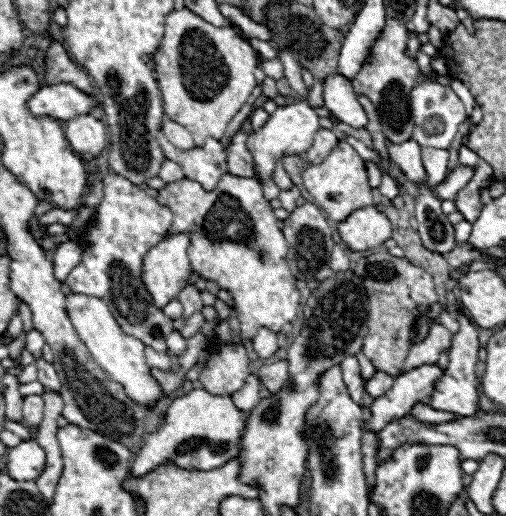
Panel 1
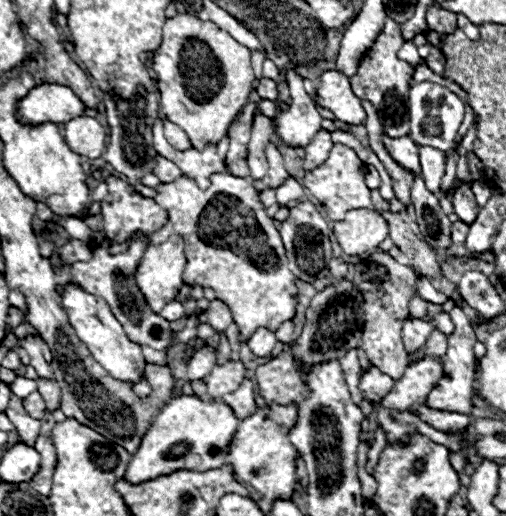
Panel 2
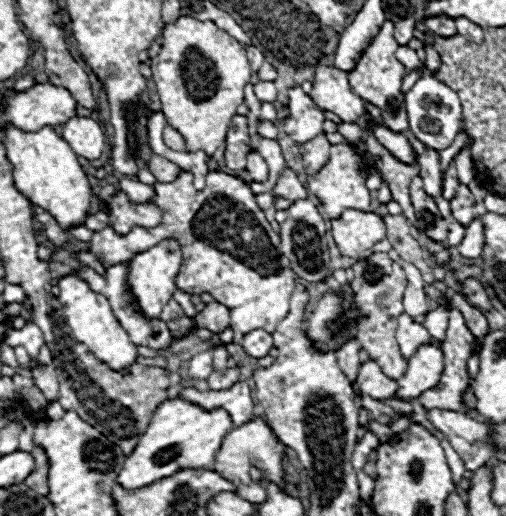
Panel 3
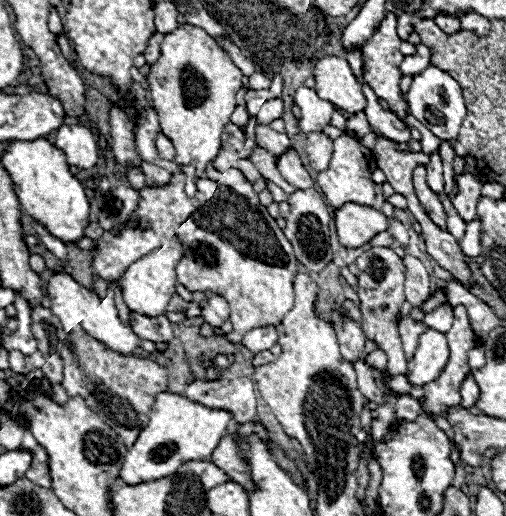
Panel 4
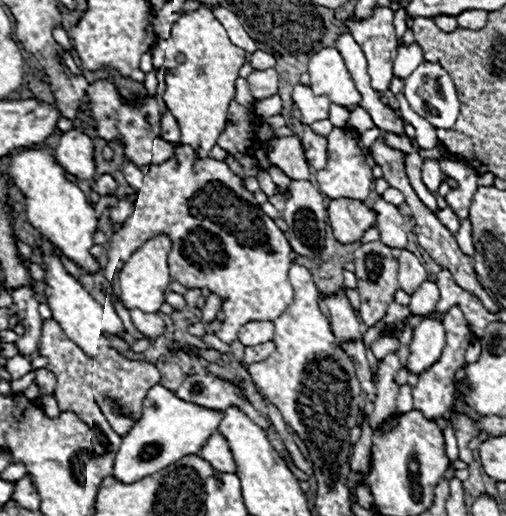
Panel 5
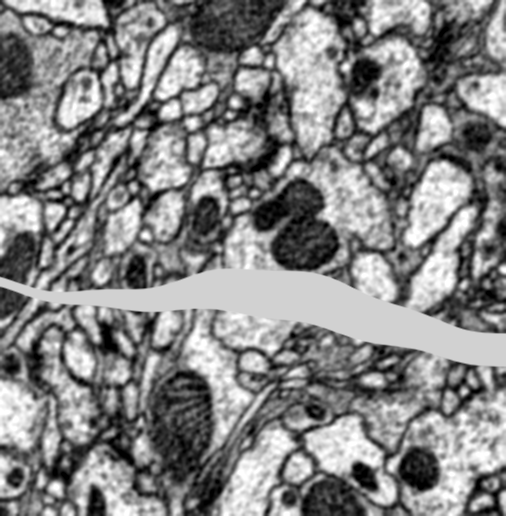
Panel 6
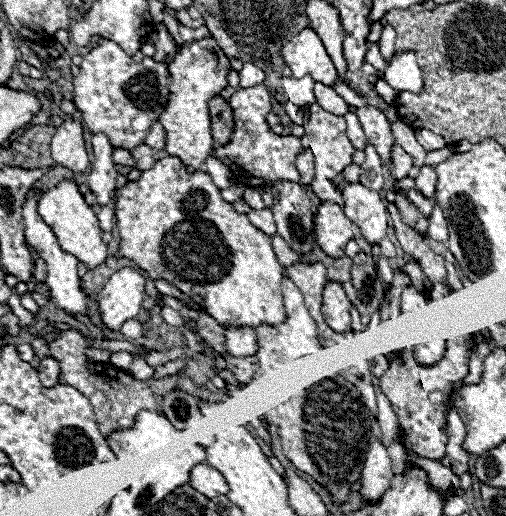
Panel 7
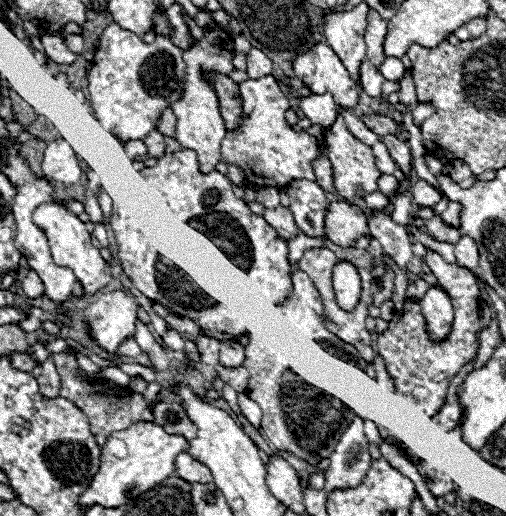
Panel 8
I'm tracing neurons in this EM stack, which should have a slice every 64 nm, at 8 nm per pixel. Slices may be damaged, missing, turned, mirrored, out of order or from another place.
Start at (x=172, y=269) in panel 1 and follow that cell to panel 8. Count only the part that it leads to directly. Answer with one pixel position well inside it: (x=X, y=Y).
(x=113, y=318)

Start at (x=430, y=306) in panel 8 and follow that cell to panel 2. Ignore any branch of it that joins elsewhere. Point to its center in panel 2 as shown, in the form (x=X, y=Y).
(x=420, y=379)

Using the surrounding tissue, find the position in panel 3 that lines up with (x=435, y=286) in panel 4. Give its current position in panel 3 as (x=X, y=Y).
(x=430, y=294)

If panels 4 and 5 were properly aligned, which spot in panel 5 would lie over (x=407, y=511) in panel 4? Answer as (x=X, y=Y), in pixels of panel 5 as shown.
(x=404, y=505)

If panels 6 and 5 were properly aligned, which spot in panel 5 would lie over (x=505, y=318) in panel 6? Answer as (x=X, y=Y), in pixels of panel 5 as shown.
(x=0, y=347)

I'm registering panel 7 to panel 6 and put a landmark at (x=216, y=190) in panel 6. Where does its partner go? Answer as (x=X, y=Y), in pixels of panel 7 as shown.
(x=286, y=204)

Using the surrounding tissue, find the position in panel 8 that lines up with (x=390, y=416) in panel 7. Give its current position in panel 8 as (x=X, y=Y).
(x=388, y=376)

